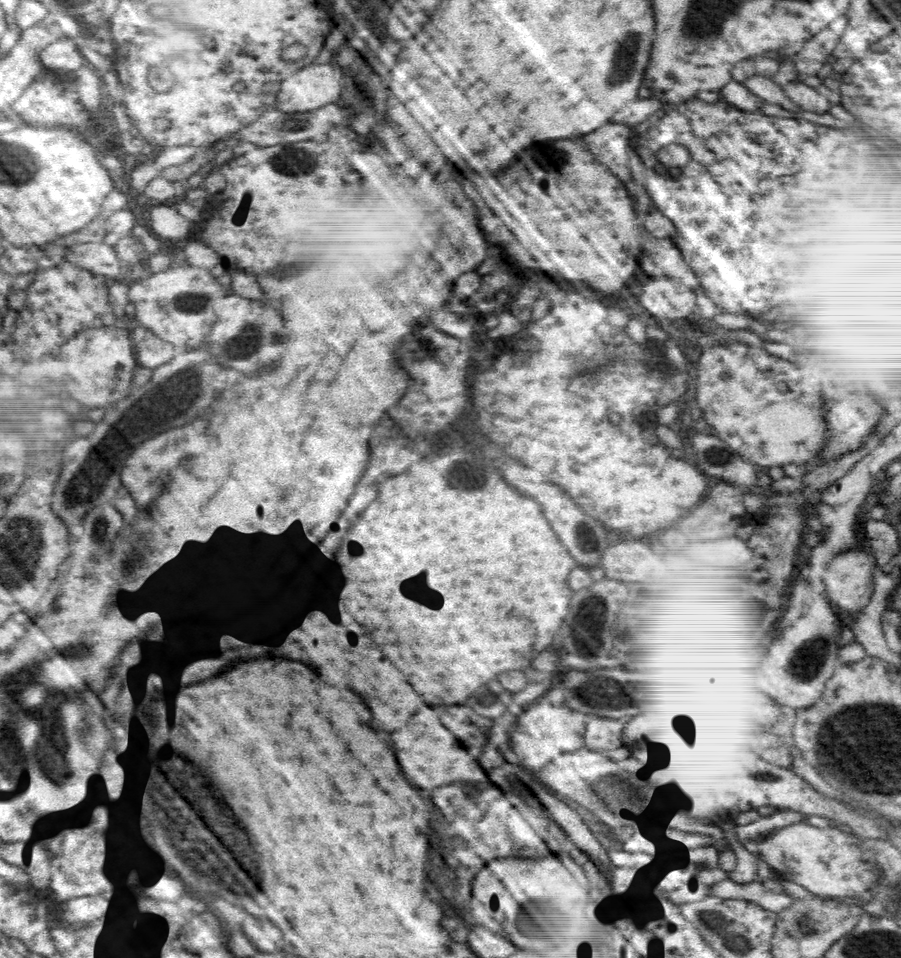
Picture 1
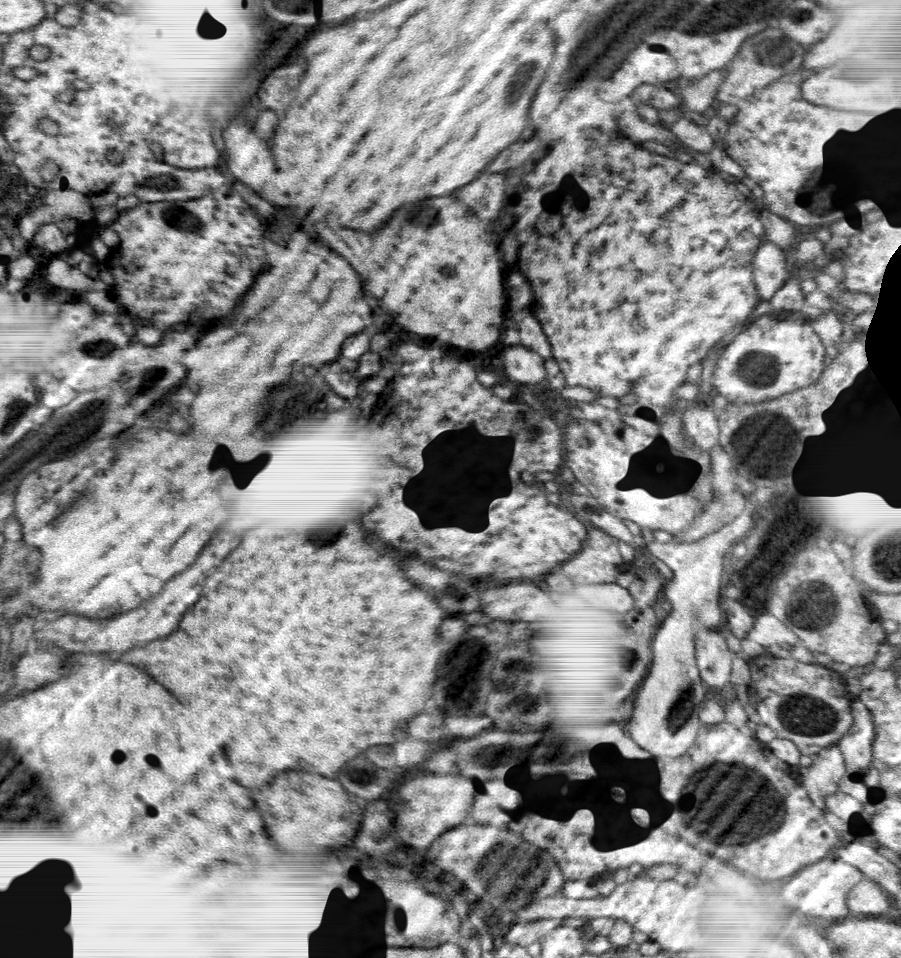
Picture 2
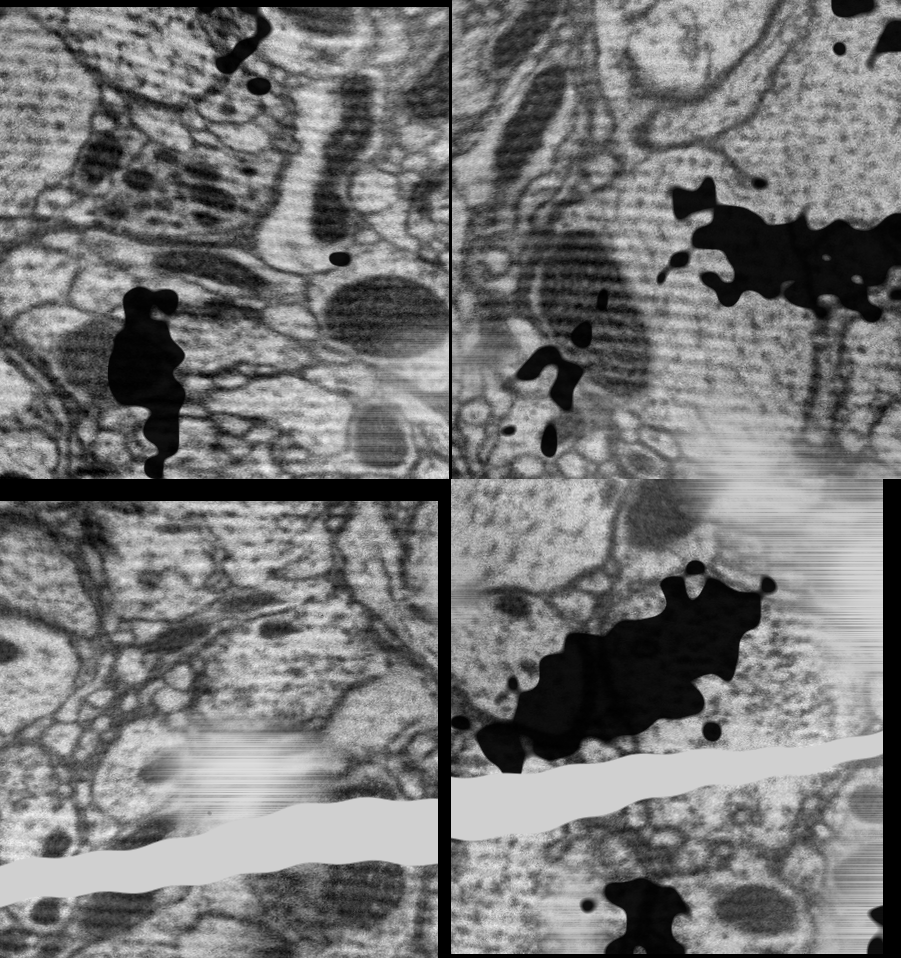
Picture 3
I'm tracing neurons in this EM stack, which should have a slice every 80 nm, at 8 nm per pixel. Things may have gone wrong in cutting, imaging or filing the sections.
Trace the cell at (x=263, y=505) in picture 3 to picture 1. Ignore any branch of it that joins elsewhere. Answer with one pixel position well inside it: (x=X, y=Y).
(x=255, y=9)

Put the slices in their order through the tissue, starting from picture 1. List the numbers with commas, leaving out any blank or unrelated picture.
1, 2, 3

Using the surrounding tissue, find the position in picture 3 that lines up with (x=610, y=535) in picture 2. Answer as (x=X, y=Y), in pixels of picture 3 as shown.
(x=245, y=74)

